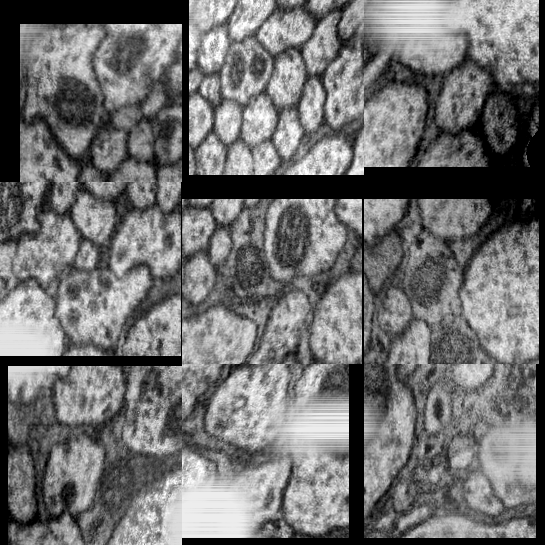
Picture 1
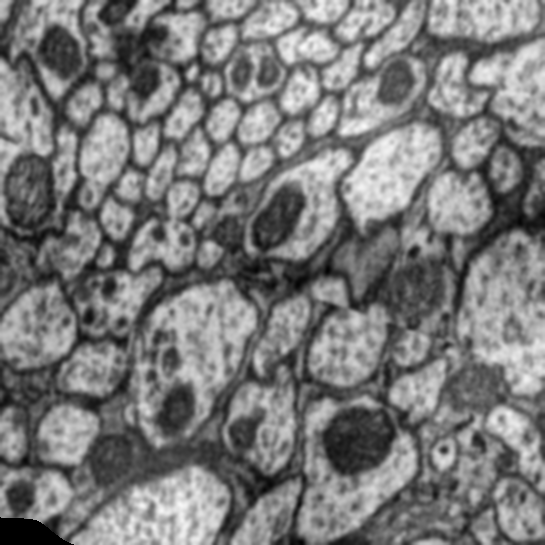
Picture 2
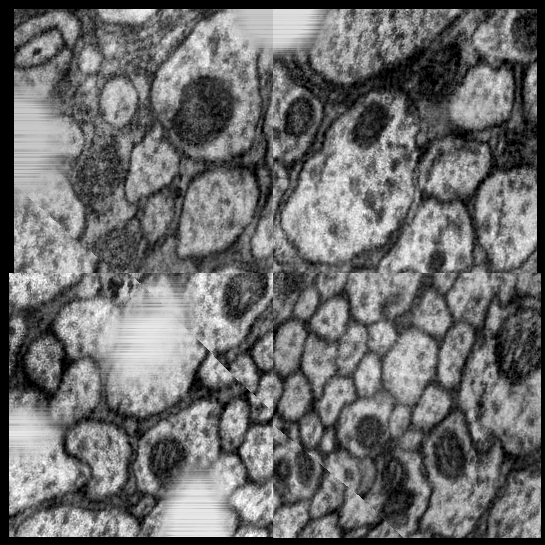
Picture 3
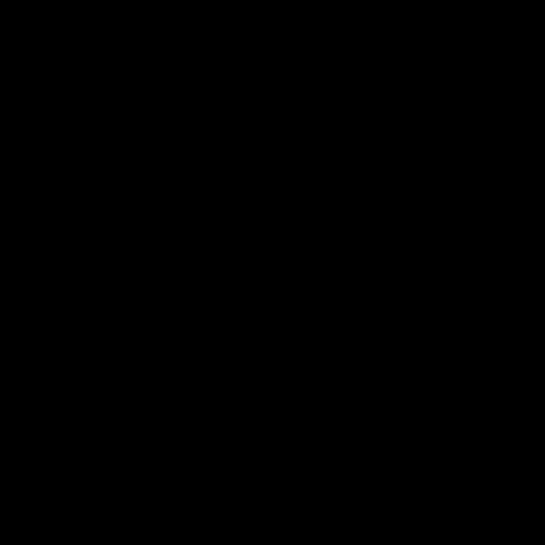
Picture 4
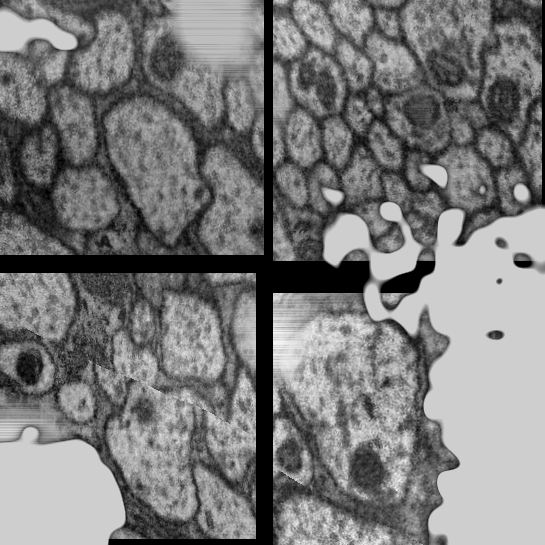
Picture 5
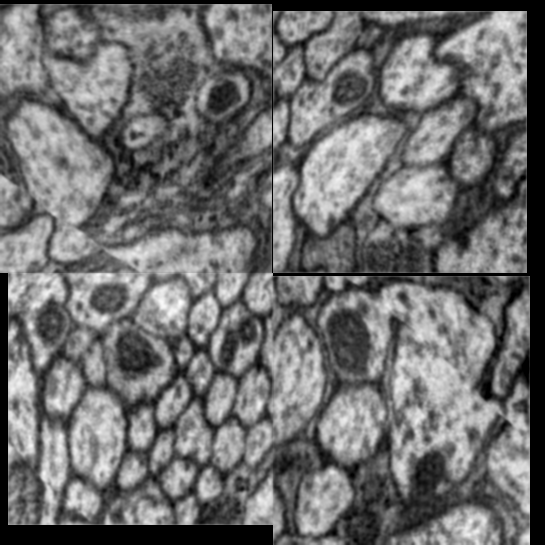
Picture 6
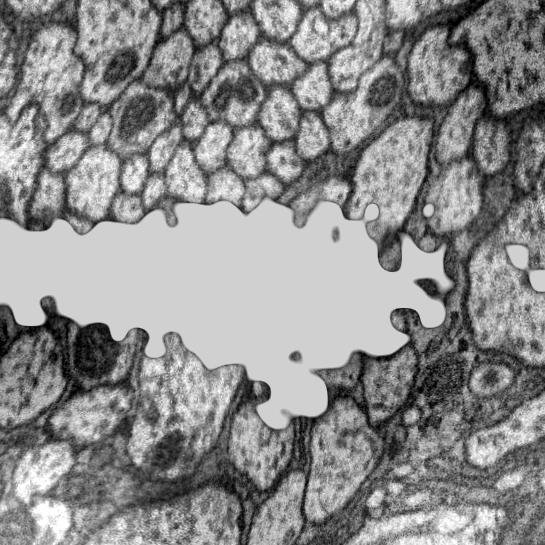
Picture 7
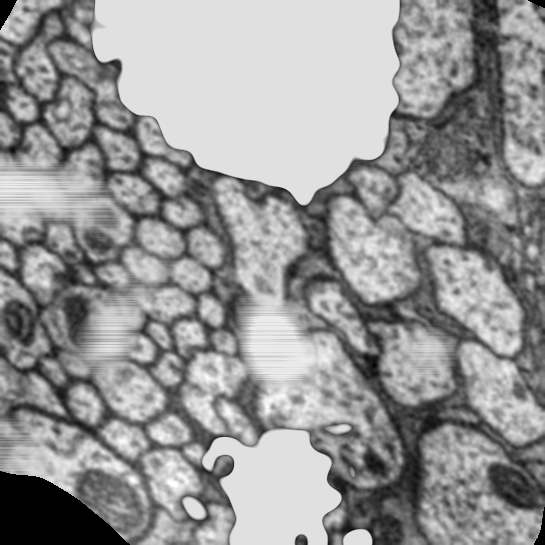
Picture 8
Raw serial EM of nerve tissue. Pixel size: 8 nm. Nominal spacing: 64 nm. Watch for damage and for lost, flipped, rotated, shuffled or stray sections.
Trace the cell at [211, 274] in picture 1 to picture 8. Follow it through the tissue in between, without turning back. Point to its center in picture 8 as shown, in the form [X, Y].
[223, 339]

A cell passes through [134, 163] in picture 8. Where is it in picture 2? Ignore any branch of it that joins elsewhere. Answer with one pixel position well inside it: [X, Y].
[338, 75]

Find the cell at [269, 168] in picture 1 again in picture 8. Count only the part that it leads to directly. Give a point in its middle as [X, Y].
[207, 247]

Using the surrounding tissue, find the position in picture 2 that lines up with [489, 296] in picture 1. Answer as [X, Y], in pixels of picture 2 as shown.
[488, 313]

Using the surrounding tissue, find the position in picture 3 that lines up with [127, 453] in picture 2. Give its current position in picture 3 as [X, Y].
[417, 88]

